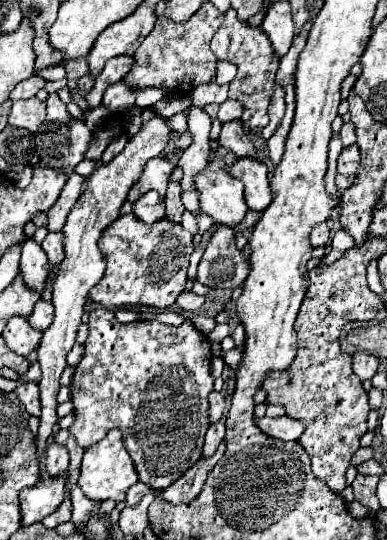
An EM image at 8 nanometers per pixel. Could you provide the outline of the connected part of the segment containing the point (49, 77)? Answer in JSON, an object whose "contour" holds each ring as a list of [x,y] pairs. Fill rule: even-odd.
{"contour":[[[58,65],[38,70],[36,74],[43,77],[46,81],[56,81],[59,80],[59,76],[66,76],[66,71],[63,65]]]}

